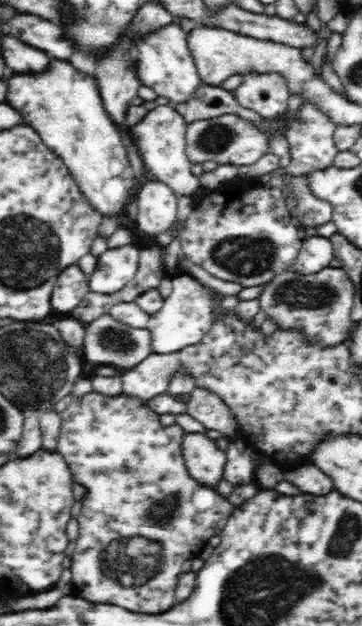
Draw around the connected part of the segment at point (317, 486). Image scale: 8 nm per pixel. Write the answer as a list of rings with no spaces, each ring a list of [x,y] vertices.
[[[300,463],[282,472],[285,480],[298,487],[302,493],[320,496],[334,489],[332,479],[324,473],[320,474],[321,470],[311,463]]]

